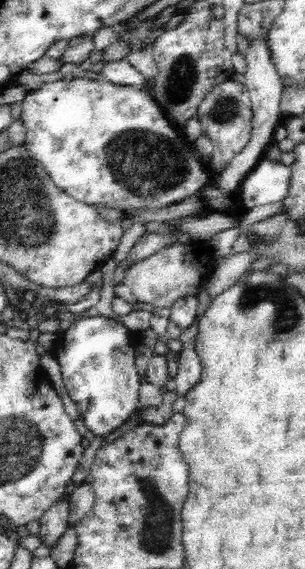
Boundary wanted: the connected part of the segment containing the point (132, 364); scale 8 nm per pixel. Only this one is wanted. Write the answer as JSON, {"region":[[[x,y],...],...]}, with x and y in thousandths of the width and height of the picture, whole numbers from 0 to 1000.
{"region":[[[285,557],[223,571],[170,615],[200,645],[213,685],[252,708],[259,735],[311,768],[370,761],[456,717],[469,664],[446,647],[446,612],[469,605],[462,587],[380,561]]]}

